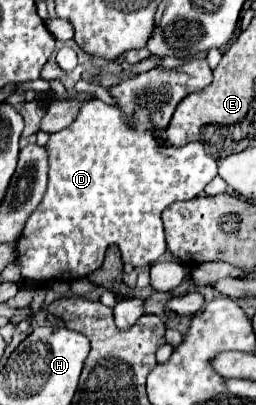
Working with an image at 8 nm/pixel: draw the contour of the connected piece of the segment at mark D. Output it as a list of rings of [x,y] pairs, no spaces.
[[[88,100],[86,104],[82,104],[82,112],[78,112],[74,124],[70,124],[68,128],[64,128],[62,132],[56,132],[48,138],[48,162],[50,162],[50,170],[48,170],[48,190],[40,202],[40,206],[32,212],[32,216],[28,218],[24,230],[22,230],[22,238],[18,240],[18,264],[22,266],[22,278],[24,280],[32,280],[32,282],[54,282],[54,280],[62,280],[62,282],[72,282],[78,278],[88,276],[90,272],[98,270],[104,262],[104,252],[110,244],[120,246],[122,252],[122,260],[126,264],[132,264],[134,268],[138,266],[150,266],[154,264],[164,252],[166,252],[166,240],[164,240],[164,228],[162,228],[162,220],[160,214],[164,208],[168,208],[172,202],[178,200],[190,200],[202,194],[204,186],[216,176],[216,160],[212,156],[208,156],[202,148],[202,144],[198,142],[190,142],[182,148],[172,148],[166,144],[160,144],[158,140],[154,140],[150,134],[146,132],[136,132],[132,128],[128,128],[128,120],[124,118],[124,114],[110,104],[104,104],[100,100]]]

